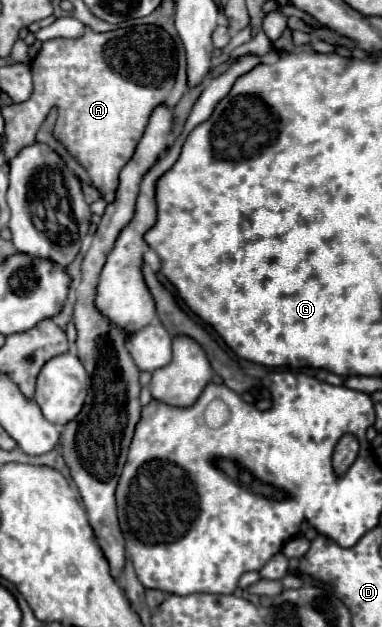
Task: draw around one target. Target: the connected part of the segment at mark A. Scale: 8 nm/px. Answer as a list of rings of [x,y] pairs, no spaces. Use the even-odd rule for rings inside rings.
[[[138,25],[138,29],[114,29],[102,35],[86,27],[84,35],[78,39],[44,41],[40,53],[34,57],[30,67],[34,87],[44,87],[44,91],[52,91],[52,95],[56,95],[58,121],[54,127],[54,135],[64,143],[70,155],[74,155],[82,163],[92,179],[92,185],[110,203],[118,189],[118,175],[122,167],[132,159],[152,111],[166,101],[174,85],[178,69],[174,39],[168,31],[156,25]]]

